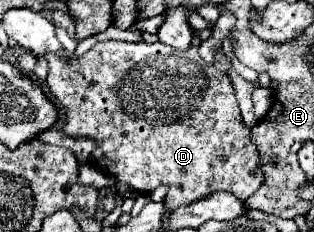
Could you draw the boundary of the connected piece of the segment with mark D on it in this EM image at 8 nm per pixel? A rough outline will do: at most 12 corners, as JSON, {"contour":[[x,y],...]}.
{"contour":[[161,41],[53,53],[61,131],[167,209],[263,181],[229,77]]}

